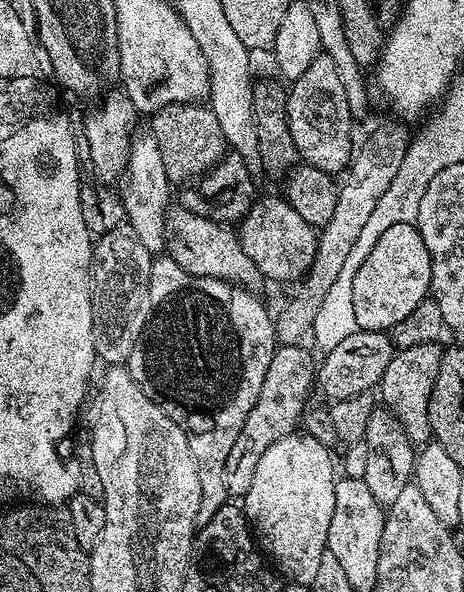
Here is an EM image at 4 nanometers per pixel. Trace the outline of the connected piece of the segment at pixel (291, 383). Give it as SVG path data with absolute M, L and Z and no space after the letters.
M279 344L272 355L272 363L268 363L268 375L264 375L264 387L260 387L260 399L256 399L256 407L248 411L248 419L244 419L244 431L232 443L232 452L228 454L226 464L226 492L231 498L245 498L248 487L252 487L252 475L256 475L256 466L260 464L260 455L272 447L280 439L299 428L303 412L308 404L306 396L316 381L316 357L301 344Z

